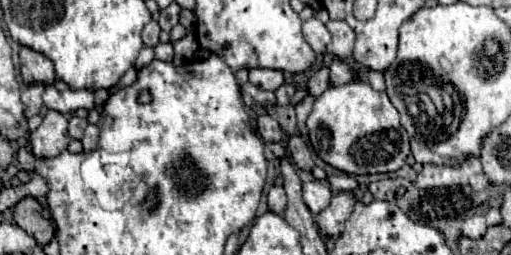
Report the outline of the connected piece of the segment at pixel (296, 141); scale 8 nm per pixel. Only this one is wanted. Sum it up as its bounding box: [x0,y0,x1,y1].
[286,135,314,171]

